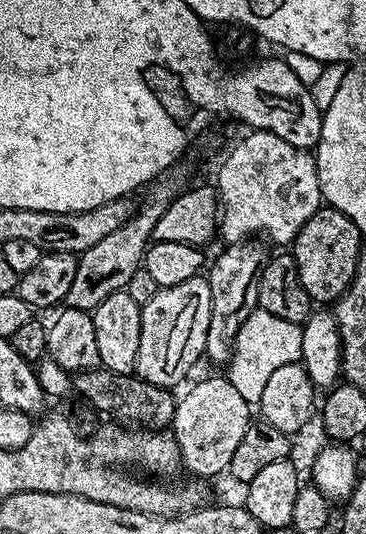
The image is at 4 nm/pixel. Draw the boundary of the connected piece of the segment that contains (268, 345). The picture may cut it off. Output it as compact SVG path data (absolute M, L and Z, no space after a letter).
M257 307L250 313L236 335L236 349L227 365L229 371L225 373L246 403L261 398L263 388L275 370L302 358L302 333L302 326L298 322L279 319L263 308Z

